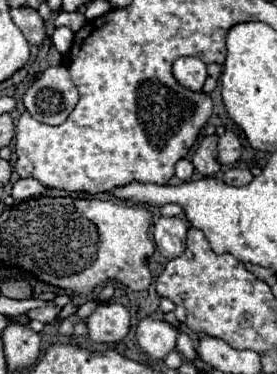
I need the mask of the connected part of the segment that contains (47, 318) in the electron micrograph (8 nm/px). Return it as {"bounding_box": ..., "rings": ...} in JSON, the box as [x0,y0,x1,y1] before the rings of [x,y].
{"bounding_box":[25,305,59,323],"rings":[[[45,305],[45,307],[39,307],[39,309],[27,311],[25,317],[27,317],[27,319],[37,319],[37,321],[41,321],[41,323],[51,323],[51,321],[55,321],[57,313],[59,313],[59,307]]]}

